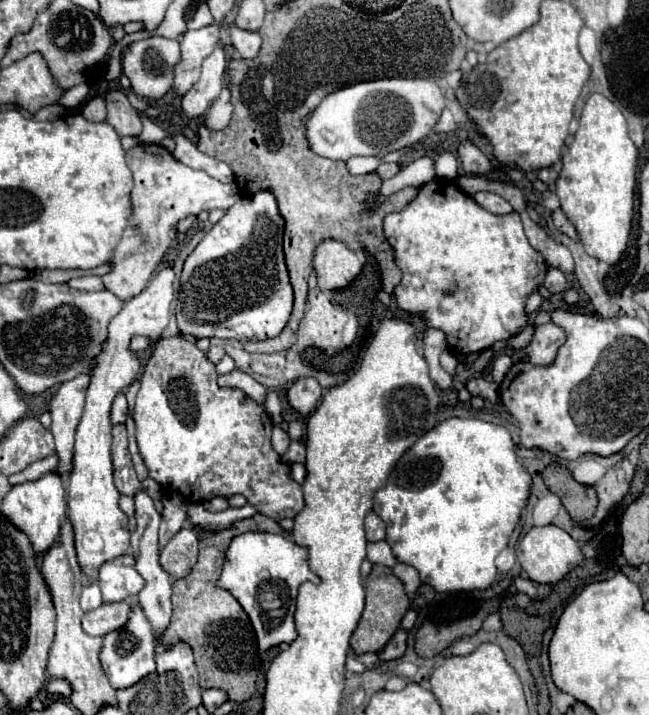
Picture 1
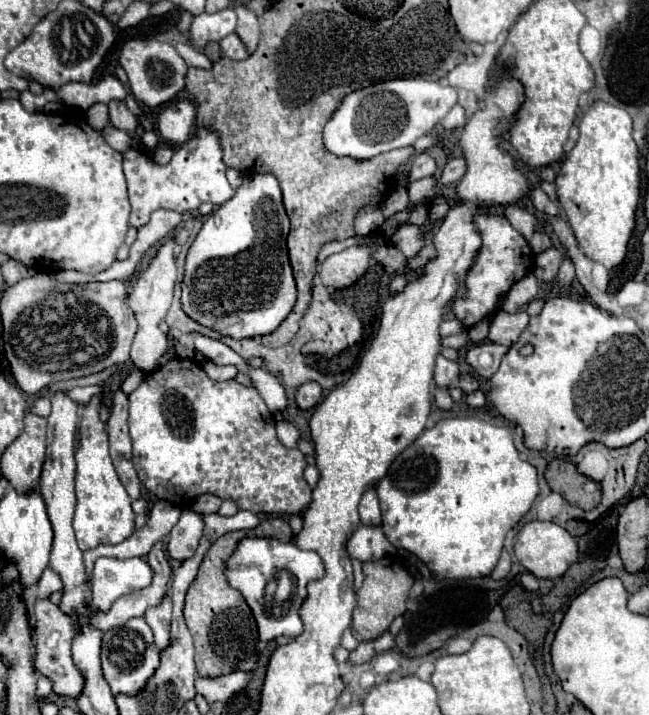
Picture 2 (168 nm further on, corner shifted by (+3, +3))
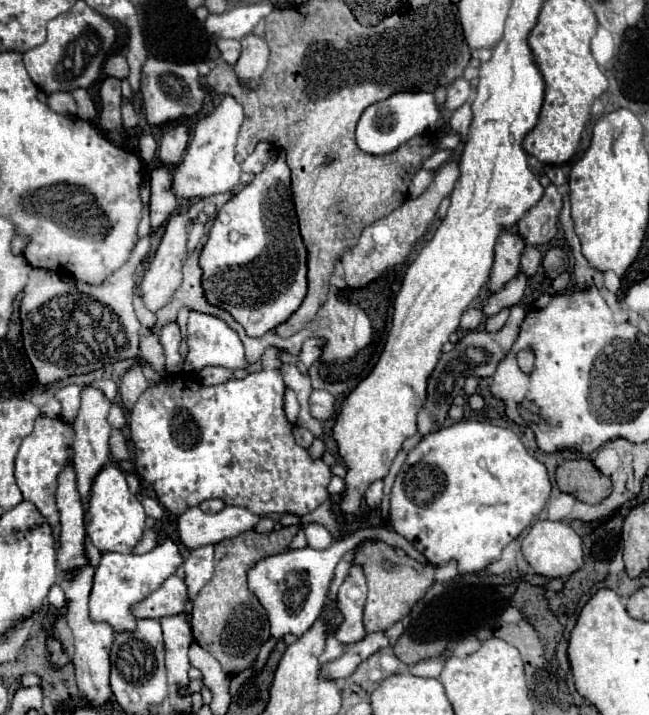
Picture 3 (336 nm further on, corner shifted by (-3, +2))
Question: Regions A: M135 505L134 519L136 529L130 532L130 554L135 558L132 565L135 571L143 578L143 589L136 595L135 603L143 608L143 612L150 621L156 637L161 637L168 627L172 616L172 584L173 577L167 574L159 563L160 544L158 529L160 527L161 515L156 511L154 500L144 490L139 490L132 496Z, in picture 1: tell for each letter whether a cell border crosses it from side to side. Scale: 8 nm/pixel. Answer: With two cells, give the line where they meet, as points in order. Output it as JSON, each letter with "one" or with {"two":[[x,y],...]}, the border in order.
{"A":"one"}

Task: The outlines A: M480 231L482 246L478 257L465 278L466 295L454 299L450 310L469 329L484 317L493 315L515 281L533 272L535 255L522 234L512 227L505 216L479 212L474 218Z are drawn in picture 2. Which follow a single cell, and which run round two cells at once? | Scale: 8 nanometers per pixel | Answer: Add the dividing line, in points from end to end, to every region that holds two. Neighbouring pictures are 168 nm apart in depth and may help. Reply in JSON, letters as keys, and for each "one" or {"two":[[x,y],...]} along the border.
{"A":"one"}

